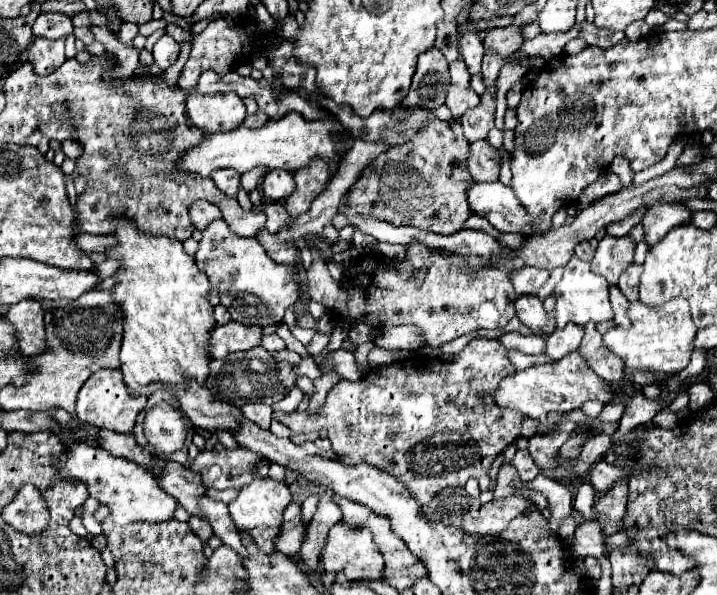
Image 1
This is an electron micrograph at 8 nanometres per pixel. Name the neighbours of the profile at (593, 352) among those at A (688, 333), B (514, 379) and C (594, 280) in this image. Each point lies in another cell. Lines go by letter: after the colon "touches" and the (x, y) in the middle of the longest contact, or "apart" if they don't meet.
A: touches (614, 354)
B: touches (592, 369)
C: touches (589, 321)

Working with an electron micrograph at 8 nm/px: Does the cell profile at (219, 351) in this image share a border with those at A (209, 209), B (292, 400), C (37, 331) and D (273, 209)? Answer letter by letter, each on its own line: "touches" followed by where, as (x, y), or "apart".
A: apart
B: apart
C: apart
D: apart

